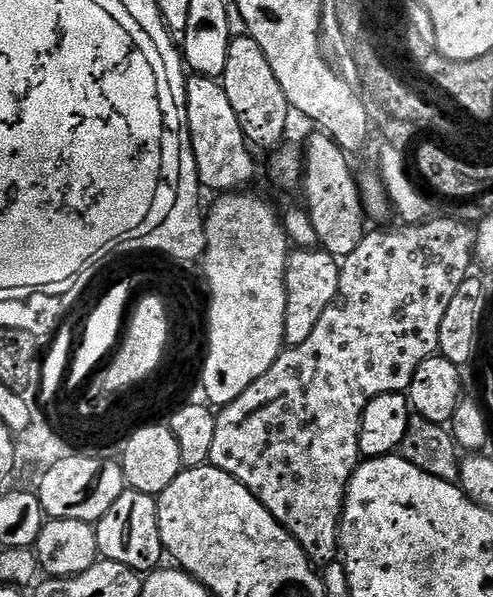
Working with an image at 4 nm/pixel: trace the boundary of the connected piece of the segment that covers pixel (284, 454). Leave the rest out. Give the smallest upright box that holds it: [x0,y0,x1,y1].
[208,214,476,566]

